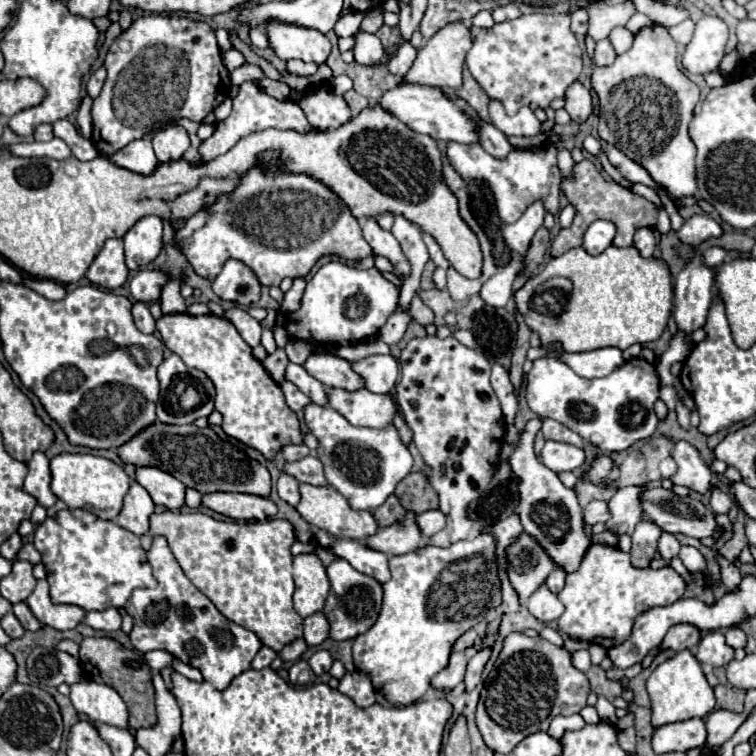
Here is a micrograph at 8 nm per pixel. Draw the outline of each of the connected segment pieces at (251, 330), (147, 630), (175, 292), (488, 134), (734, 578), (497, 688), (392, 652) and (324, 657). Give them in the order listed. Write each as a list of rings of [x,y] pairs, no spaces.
[[[232,307],[232,309],[226,309],[224,311],[224,317],[228,321],[234,323],[236,331],[240,333],[240,337],[250,345],[250,347],[256,347],[260,345],[260,323],[256,319],[252,319],[248,315],[248,311],[240,309],[240,307]]]
[[[164,537],[152,539],[148,561],[158,585],[154,589],[134,591],[124,605],[126,613],[134,619],[130,633],[134,649],[142,653],[164,649],[182,663],[196,667],[204,675],[204,681],[212,683],[216,689],[226,689],[236,675],[250,669],[262,643],[252,631],[228,621],[214,603],[192,585],[192,581],[182,573]]]
[[[176,277],[162,289],[162,311],[168,313],[184,313],[186,311],[186,301],[180,295],[180,285],[184,283],[182,277]]]
[[[480,121],[478,125],[480,125],[480,145],[486,149],[486,153],[490,153],[496,159],[504,159],[512,151],[508,137],[490,123]]]
[[[716,553],[714,557],[716,557],[716,563],[720,565],[720,575],[722,575],[722,583],[724,583],[724,587],[730,589],[730,591],[734,591],[734,589],[738,587],[740,579],[742,579],[740,571],[738,571],[730,561],[726,561],[720,553]]]
[[[510,633],[504,639],[504,649],[494,663],[480,695],[476,725],[484,743],[496,753],[510,753],[524,737],[536,731],[548,731],[552,717],[574,715],[586,707],[588,679],[574,669],[566,649],[548,643],[542,637],[526,637]]]
[[[480,533],[480,535],[474,537],[474,539],[458,541],[458,543],[450,545],[450,547],[446,547],[446,549],[440,549],[440,547],[420,547],[420,549],[416,549],[416,551],[412,551],[412,553],[392,557],[392,559],[388,561],[388,565],[390,565],[392,577],[390,577],[390,581],[386,581],[386,583],[382,585],[382,589],[384,589],[384,601],[382,601],[380,615],[378,615],[376,623],[374,623],[366,633],[354,637],[354,641],[352,641],[352,657],[354,657],[354,667],[356,667],[358,671],[366,673],[366,675],[372,679],[374,691],[380,693],[388,703],[392,703],[392,705],[410,705],[410,703],[422,699],[422,695],[424,695],[424,693],[428,691],[428,687],[430,687],[432,677],[448,665],[448,655],[450,655],[450,651],[452,651],[454,641],[456,641],[462,633],[466,633],[468,629],[472,629],[476,623],[484,621],[486,609],[500,605],[500,581],[498,581],[498,573],[496,573],[496,565],[494,565],[494,539],[492,539],[490,533]]]
[[[316,651],[310,659],[308,659],[308,663],[310,663],[310,667],[312,667],[312,671],[316,673],[316,675],[322,675],[322,673],[326,673],[326,671],[330,671],[330,667],[332,667],[332,655],[328,653],[328,651]]]

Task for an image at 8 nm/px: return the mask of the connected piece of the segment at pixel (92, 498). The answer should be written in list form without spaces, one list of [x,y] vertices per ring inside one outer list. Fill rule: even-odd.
[[[60,453],[50,459],[52,471],[52,493],[62,499],[70,509],[92,511],[100,519],[114,521],[122,509],[122,499],[130,489],[130,477],[110,459],[90,455],[90,453]]]

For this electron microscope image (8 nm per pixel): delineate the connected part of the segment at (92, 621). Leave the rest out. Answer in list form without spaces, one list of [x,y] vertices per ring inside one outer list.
[[[110,607],[108,611],[88,611],[86,625],[90,625],[92,629],[102,629],[102,631],[116,631],[122,625],[122,615],[116,607]]]

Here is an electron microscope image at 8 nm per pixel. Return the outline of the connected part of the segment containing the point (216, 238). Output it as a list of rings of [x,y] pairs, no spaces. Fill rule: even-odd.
[[[276,151],[262,153],[262,159],[266,161],[264,169],[250,169],[242,177],[240,185],[232,195],[222,195],[210,209],[198,211],[186,221],[182,229],[176,231],[174,241],[186,253],[188,261],[192,263],[198,275],[206,279],[214,279],[220,273],[226,259],[238,259],[256,273],[262,285],[272,287],[278,285],[284,277],[304,277],[314,267],[316,259],[324,255],[336,255],[352,261],[360,261],[372,255],[372,249],[364,241],[362,229],[358,221],[350,215],[348,207],[320,181],[308,175],[284,173],[276,157],[278,157]]]

